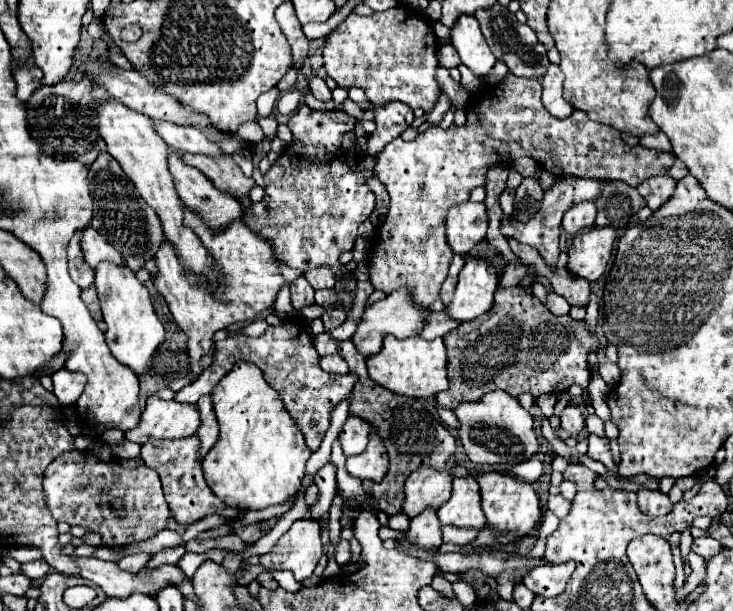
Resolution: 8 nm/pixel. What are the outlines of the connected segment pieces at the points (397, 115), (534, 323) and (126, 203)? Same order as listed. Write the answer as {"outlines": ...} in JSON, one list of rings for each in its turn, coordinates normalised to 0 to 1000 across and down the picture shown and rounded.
{"outlines":[[[[531,169],[509,178],[514,211],[503,221],[503,257],[512,257],[531,231],[542,227],[563,198],[563,178],[553,175],[553,169]]],[[[692,470],[675,476],[675,496],[667,512],[656,522],[645,522],[629,529],[623,538],[613,542],[607,552],[610,568],[610,614],[613,614],[613,637],[596,643],[593,660],[596,666],[621,669],[629,660],[645,660],[656,653],[656,646],[683,637],[700,650],[711,643],[724,643],[730,653],[744,643],[765,643],[774,640],[779,630],[793,630],[801,637],[806,624],[806,601],[804,581],[814,578],[817,555],[806,545],[798,525],[784,525],[776,516],[754,516],[749,506],[724,480],[716,480],[711,470]]],[[[138,247],[138,254],[121,270],[121,309],[130,329],[124,368],[171,421],[176,440],[192,440],[201,424],[209,424],[217,398],[222,394],[222,375],[214,349],[198,332],[198,326],[192,326],[192,319],[187,319],[179,293],[146,247]]]]}

